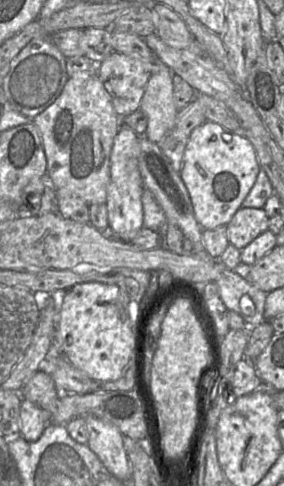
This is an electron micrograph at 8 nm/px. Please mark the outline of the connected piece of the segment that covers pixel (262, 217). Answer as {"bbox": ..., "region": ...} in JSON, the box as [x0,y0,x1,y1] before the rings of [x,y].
{"bbox":[226,207,268,249],"region":[[[241,207],[226,225],[230,244],[243,249],[268,230],[268,221],[263,209]]]}

